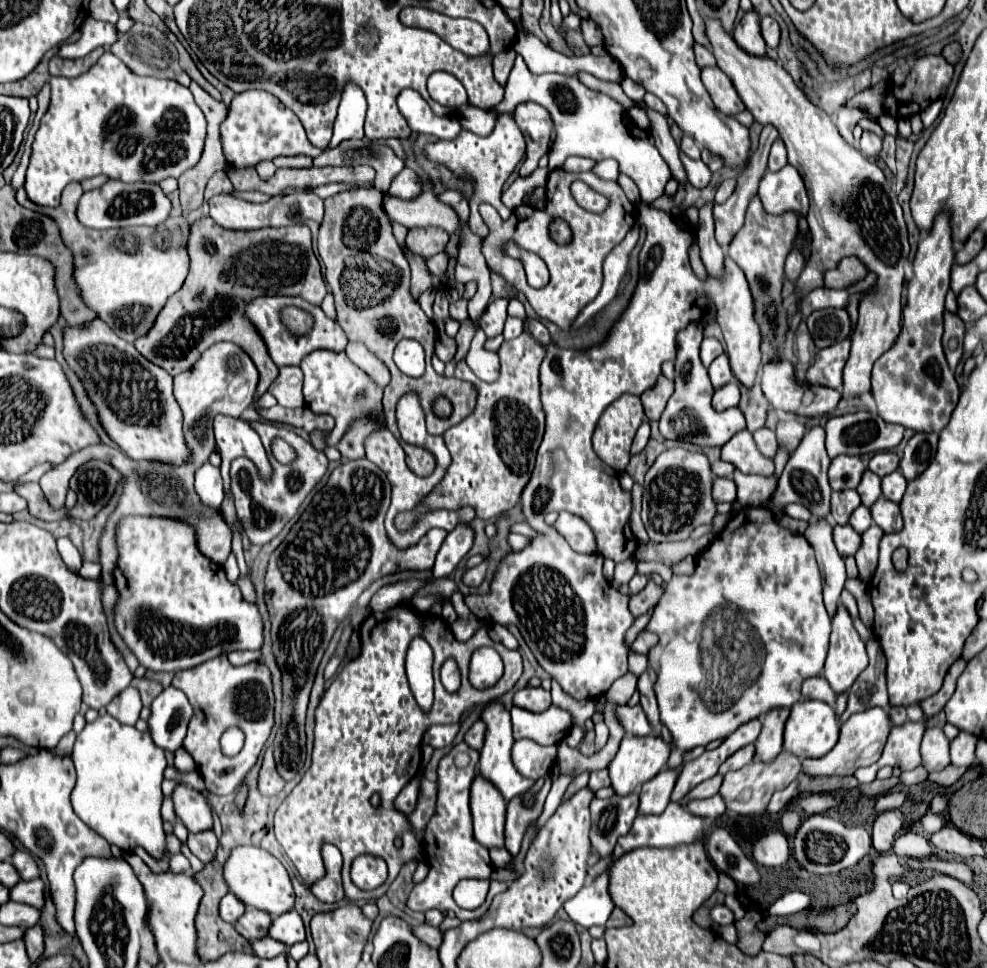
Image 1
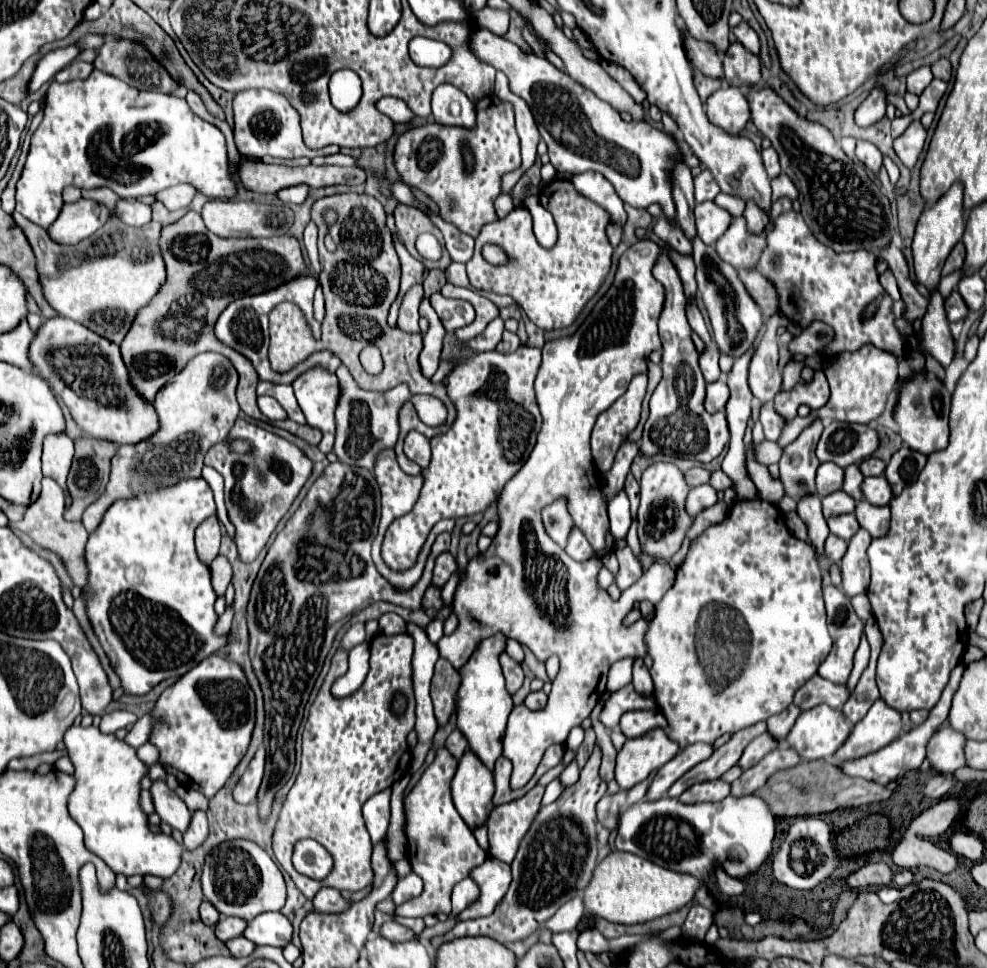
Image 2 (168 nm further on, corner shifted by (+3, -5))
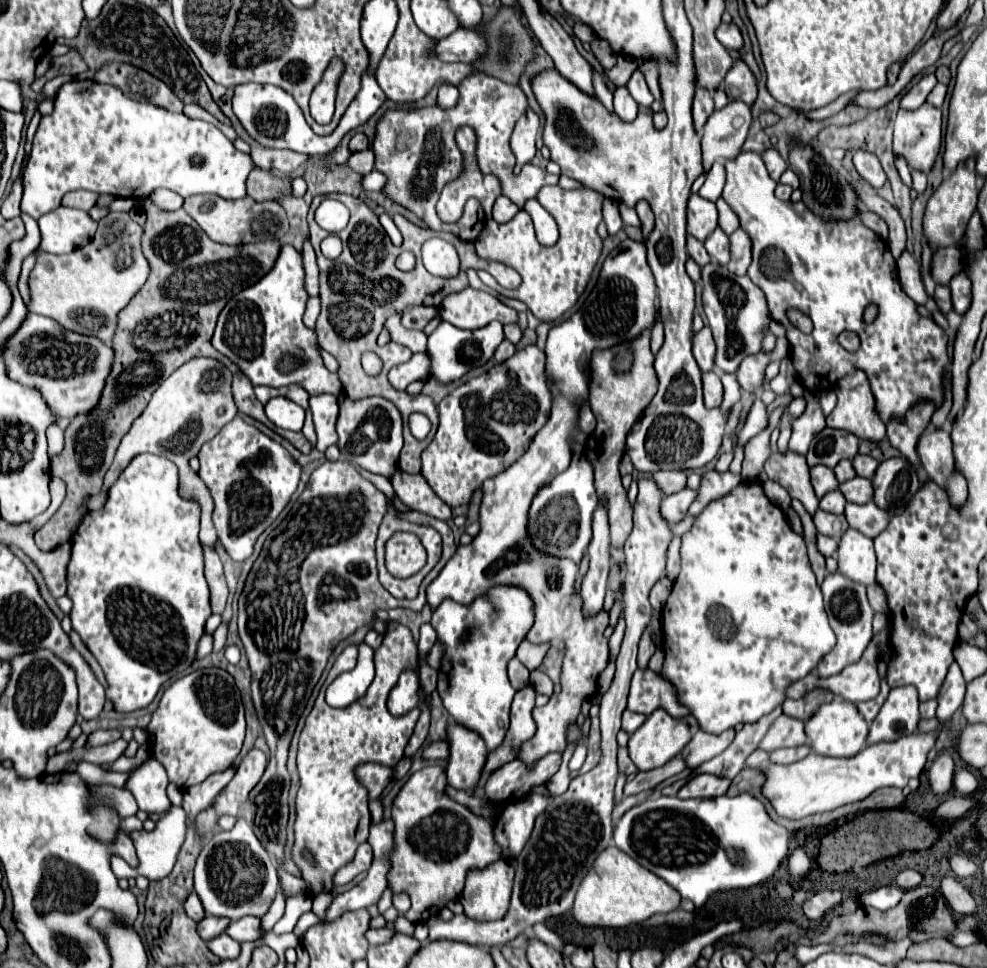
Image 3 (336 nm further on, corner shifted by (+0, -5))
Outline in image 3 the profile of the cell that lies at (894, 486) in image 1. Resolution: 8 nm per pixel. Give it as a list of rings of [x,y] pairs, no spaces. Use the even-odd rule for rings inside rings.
[[[852,478],[844,484],[840,484],[840,490],[842,494],[846,496],[848,502],[854,502],[854,504],[866,504],[874,498],[874,486],[872,486],[872,480],[868,478]]]

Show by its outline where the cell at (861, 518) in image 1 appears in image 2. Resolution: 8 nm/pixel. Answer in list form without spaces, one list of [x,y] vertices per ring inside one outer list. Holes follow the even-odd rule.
[[[841,514],[841,516],[833,516],[833,518],[827,518],[827,526],[829,526],[829,532],[843,538],[843,540],[849,540],[853,538],[855,530],[859,528],[857,520],[853,514]]]

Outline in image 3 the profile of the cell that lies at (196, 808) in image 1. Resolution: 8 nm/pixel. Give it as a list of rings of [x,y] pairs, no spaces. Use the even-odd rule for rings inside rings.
[[[154,758],[144,762],[138,770],[134,770],[126,782],[126,788],[134,794],[138,808],[158,816],[166,814],[172,806],[172,802],[166,796],[166,786],[166,770]]]

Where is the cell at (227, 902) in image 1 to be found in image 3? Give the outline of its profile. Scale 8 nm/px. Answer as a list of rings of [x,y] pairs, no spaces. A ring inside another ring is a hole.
[[[190,894],[190,896],[188,896],[188,900],[184,902],[184,910],[186,910],[186,914],[188,914],[192,920],[196,920],[196,922],[200,922],[200,920],[206,916],[206,912],[204,912],[204,908],[202,908],[202,902],[200,902],[200,898],[198,898],[196,894]]]

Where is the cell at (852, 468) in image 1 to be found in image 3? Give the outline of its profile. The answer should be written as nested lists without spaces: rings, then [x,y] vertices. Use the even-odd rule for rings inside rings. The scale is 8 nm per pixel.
[[[818,464],[810,470],[812,474],[812,486],[814,486],[814,492],[818,498],[822,498],[824,494],[828,494],[830,490],[836,490],[838,488],[838,480],[836,480],[836,474],[832,468],[824,466],[824,464]]]

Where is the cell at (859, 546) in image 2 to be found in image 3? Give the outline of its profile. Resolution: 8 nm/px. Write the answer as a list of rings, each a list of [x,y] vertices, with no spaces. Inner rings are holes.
[[[848,528],[838,546],[838,570],[852,582],[870,586],[876,582],[876,556],[872,540]]]

